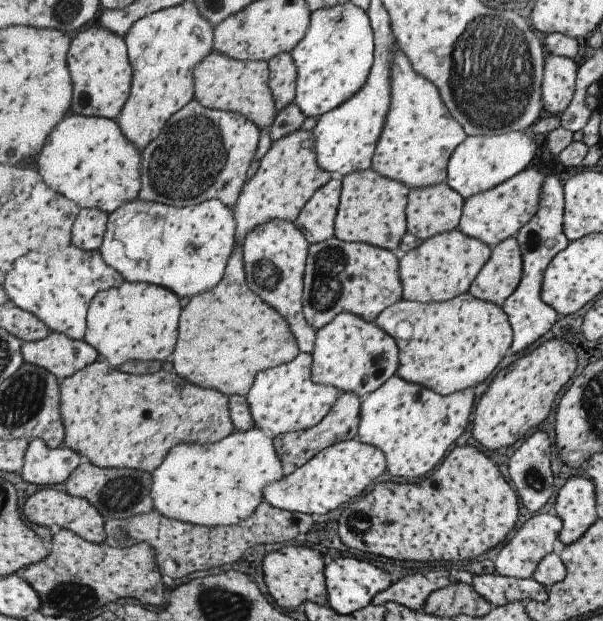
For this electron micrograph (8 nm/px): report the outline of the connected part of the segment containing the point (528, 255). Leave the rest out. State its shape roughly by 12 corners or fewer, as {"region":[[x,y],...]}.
{"region":[[546,175],[534,218],[515,236],[522,278],[501,307],[509,354],[560,319],[540,295],[546,267],[569,239],[564,185]]}

